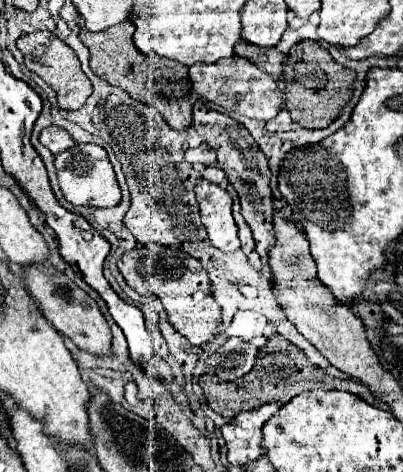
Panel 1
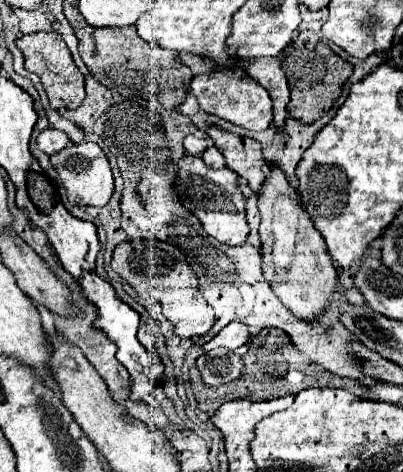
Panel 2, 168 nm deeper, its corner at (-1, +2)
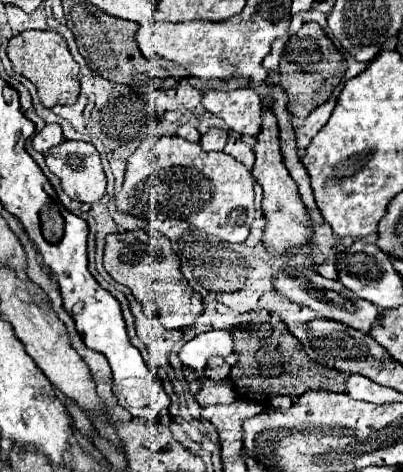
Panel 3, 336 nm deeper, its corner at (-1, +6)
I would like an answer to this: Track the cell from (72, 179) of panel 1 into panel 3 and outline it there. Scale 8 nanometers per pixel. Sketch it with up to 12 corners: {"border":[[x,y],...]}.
{"border":[[62,141],[46,165],[62,191],[94,203],[106,175],[92,143]]}

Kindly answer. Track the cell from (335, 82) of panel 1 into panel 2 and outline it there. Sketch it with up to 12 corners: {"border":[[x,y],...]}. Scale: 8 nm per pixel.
{"border":[[312,31],[284,49],[288,113],[314,123],[352,65]]}

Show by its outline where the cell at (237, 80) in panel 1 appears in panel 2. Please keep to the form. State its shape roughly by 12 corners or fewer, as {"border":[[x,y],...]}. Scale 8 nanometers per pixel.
{"border":[[244,69],[200,73],[198,105],[234,125],[262,131],[272,99]]}

